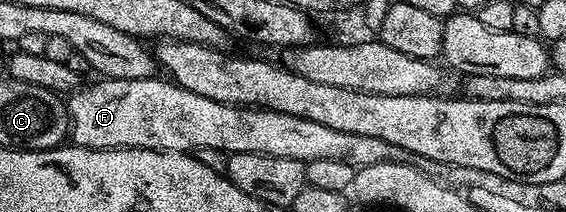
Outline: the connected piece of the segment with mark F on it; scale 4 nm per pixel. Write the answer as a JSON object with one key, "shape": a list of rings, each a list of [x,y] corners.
{"shape":[[[164,76],[146,80],[101,77],[96,81],[100,82],[73,89],[66,98],[71,141],[91,150],[165,150],[171,154],[224,150],[225,155],[254,152],[286,156],[288,160],[305,164],[314,160],[342,160],[357,168],[383,162],[407,162],[410,158],[406,148],[386,144],[381,138],[338,132],[326,128],[326,124],[314,124],[314,120],[277,110],[227,106],[198,96]]]}

